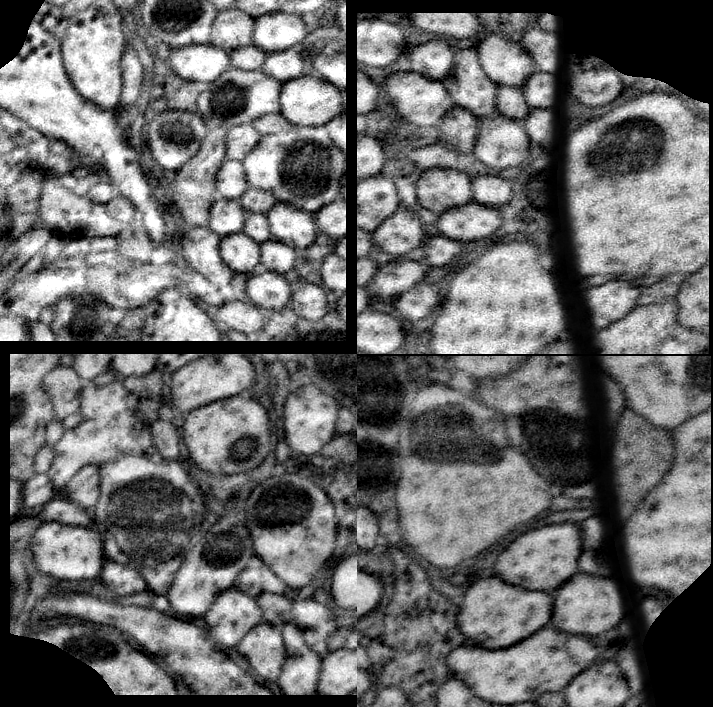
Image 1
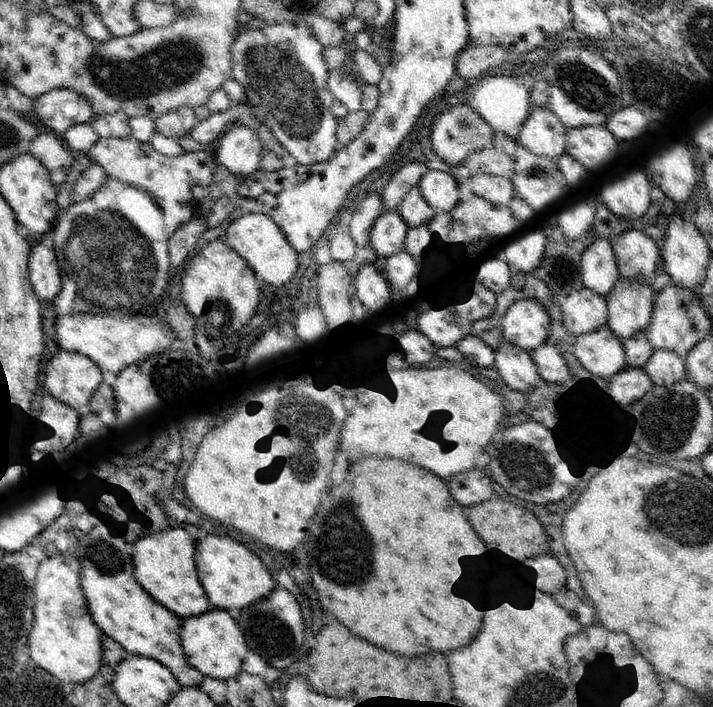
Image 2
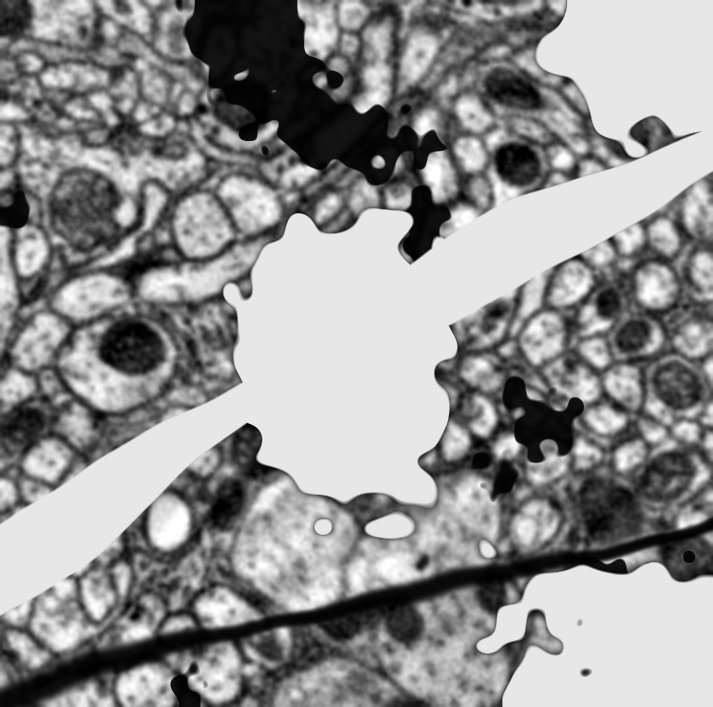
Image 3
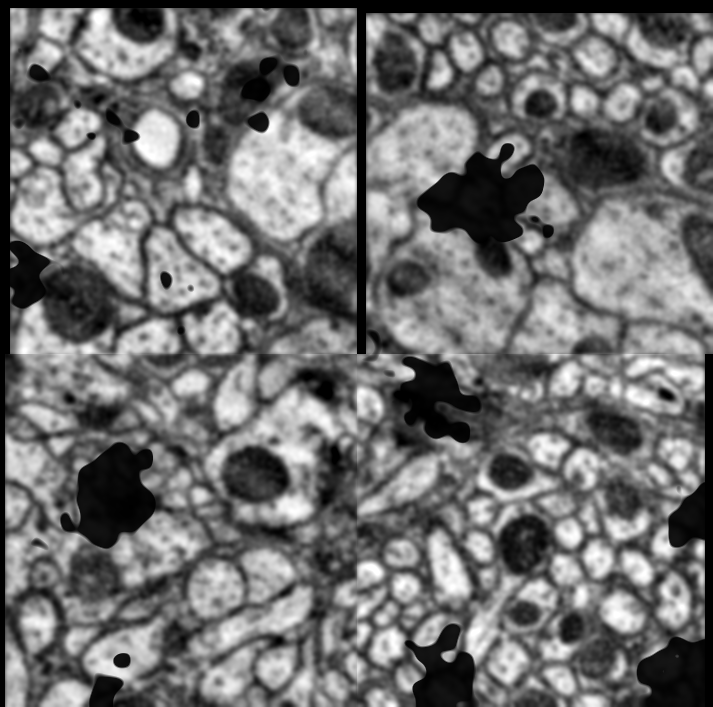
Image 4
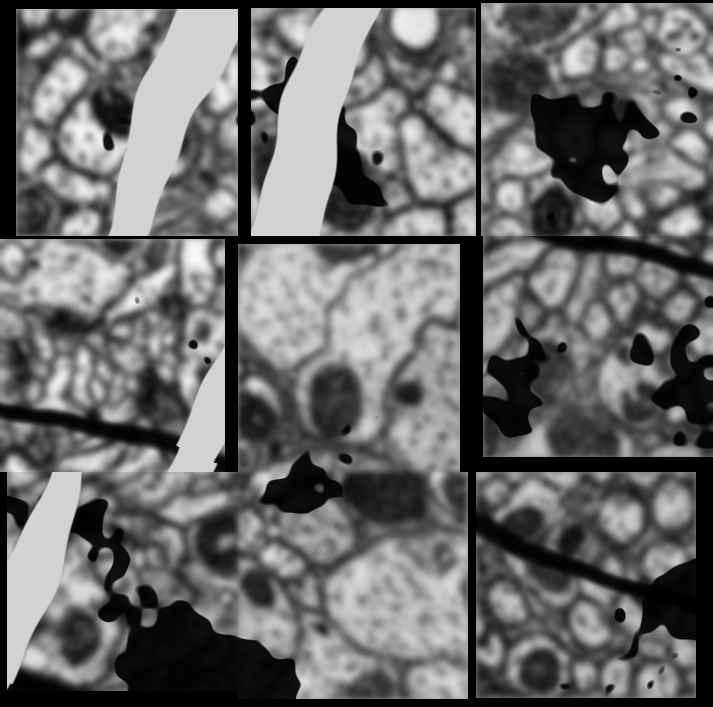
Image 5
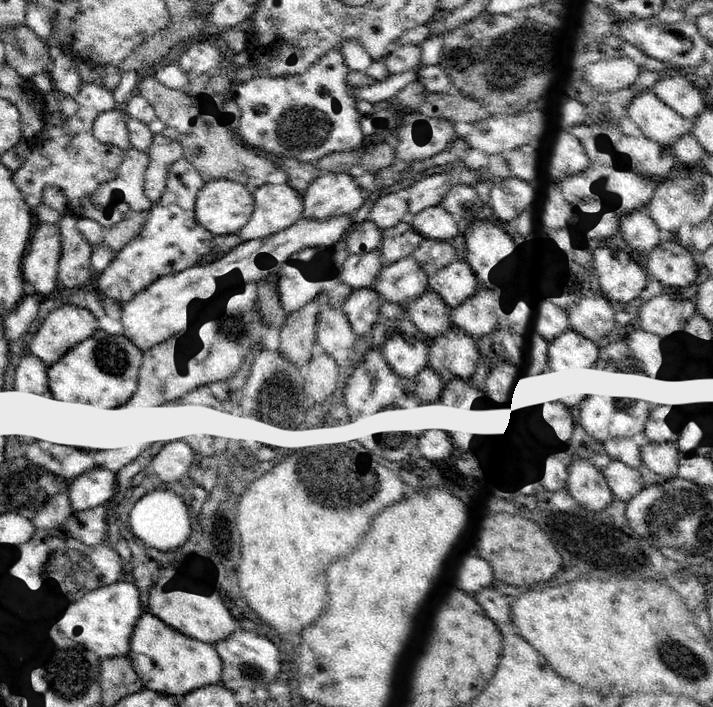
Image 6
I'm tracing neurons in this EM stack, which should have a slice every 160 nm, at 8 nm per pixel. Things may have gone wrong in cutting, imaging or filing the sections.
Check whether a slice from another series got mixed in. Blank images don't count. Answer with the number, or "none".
none

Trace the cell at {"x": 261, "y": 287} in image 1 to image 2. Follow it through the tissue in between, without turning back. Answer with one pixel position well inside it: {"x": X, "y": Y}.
{"x": 372, "y": 288}

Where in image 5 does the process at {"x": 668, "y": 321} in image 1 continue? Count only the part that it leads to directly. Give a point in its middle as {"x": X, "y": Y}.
{"x": 332, "y": 691}

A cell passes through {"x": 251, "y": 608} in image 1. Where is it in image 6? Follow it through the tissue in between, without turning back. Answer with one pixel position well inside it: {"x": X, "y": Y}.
{"x": 172, "y": 242}

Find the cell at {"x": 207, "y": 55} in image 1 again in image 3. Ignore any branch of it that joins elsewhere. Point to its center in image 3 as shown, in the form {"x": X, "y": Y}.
{"x": 471, "y": 111}

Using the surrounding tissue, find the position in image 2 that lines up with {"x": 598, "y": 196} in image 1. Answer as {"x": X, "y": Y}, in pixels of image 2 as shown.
{"x": 633, "y": 509}

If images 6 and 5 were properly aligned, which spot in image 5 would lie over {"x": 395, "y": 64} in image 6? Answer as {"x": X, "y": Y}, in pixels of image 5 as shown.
{"x": 156, "y": 548}

